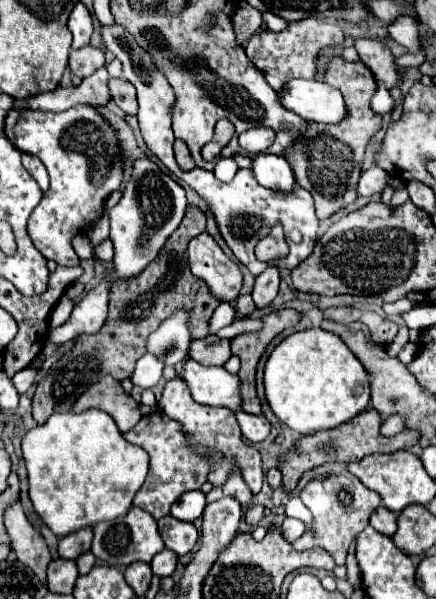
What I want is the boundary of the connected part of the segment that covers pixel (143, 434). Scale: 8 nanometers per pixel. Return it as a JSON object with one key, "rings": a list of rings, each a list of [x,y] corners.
{"rings":[[[162,411],[144,415],[134,429],[124,433],[124,437],[130,443],[138,443],[150,455],[150,473],[148,473],[144,485],[140,487],[140,491],[136,493],[134,505],[148,511],[154,519],[170,515],[172,503],[176,503],[186,491],[200,489],[204,485],[204,481],[208,481],[208,469],[212,469],[210,467],[212,461],[220,461],[218,451],[206,449],[206,453],[198,455],[196,447],[190,445],[190,437],[188,437],[188,433],[184,433],[182,425],[176,423],[174,419],[170,419]]]}

